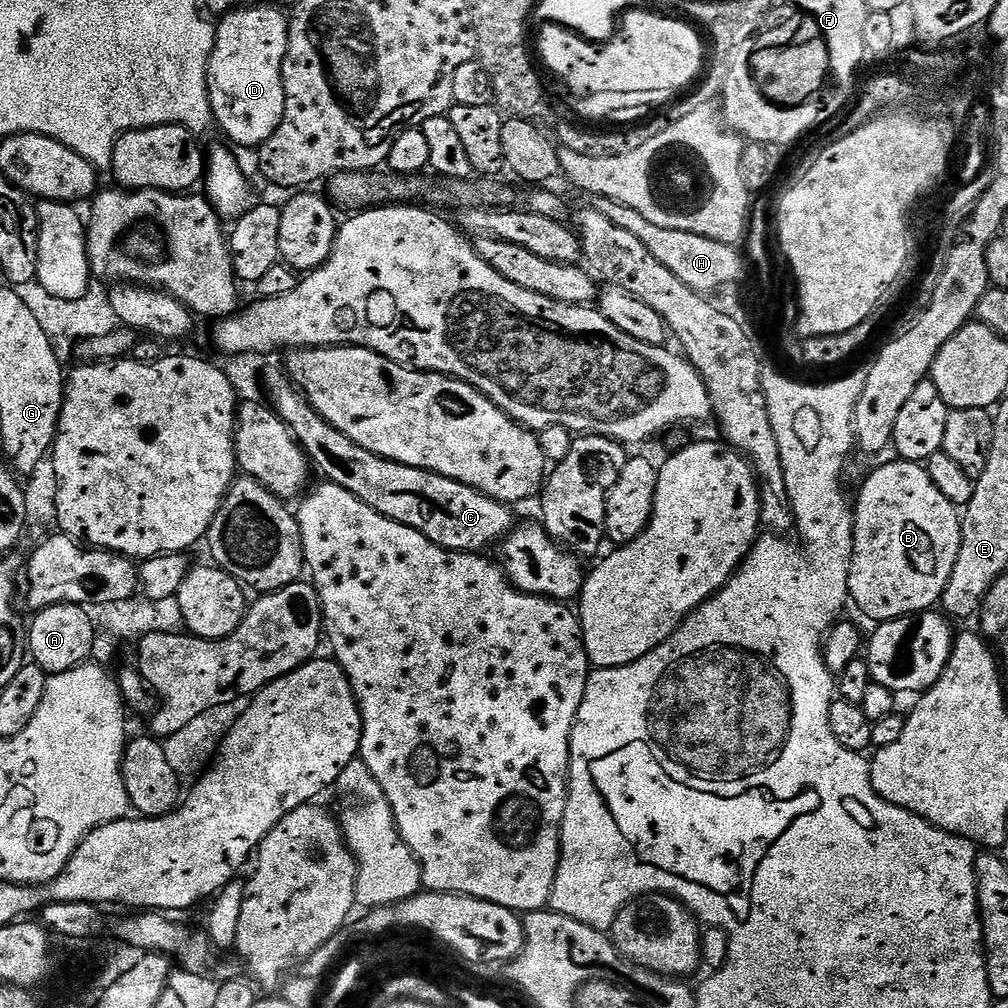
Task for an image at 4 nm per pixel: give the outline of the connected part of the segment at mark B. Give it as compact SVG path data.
M893 459L893 464L884 464L876 468L864 480L860 493L854 496L854 550L852 551L852 565L848 571L848 594L851 603L857 604L872 622L883 622L885 620L897 620L899 616L916 616L921 612L935 609L941 603L941 596L946 590L947 583L951 580L955 563L958 562L960 548L960 526L962 523L961 513L957 505L952 504L946 494L930 478L927 467L923 463L911 460Z

